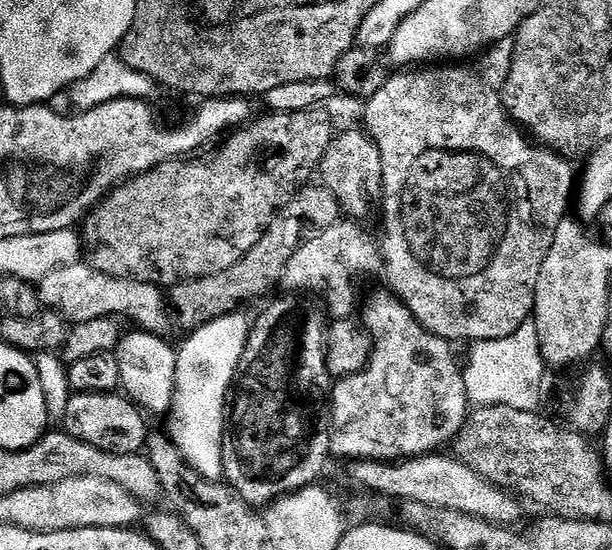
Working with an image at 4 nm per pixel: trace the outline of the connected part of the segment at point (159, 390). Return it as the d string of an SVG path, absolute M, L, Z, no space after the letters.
M138 329L132 332L126 332L122 336L115 350L120 369L120 386L135 405L148 412L166 414L171 410L175 392L176 348L171 347L160 334Z

